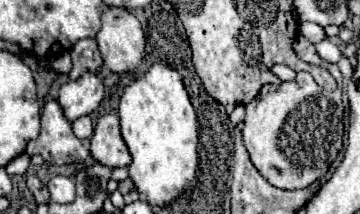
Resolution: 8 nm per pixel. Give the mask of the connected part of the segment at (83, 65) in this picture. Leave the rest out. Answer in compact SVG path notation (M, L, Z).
M96 39L78 40L72 46L70 56L72 56L72 70L68 72L70 80L78 80L84 72L98 74L102 68L102 56L100 56Z

